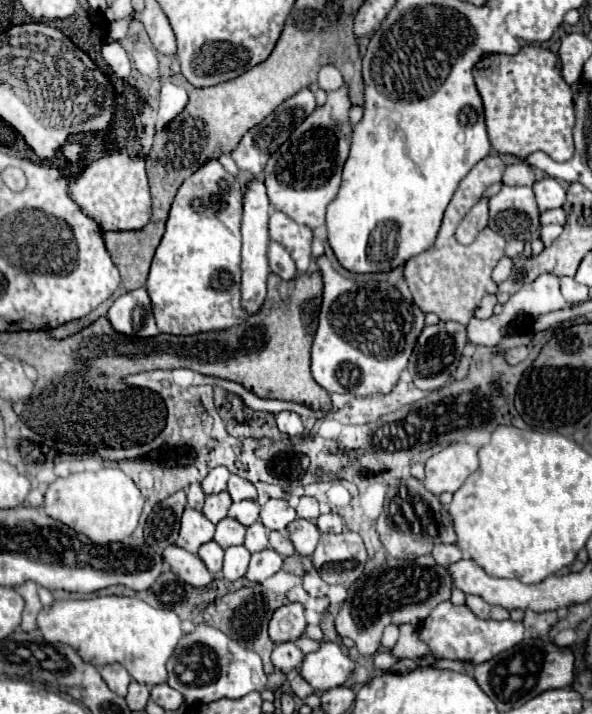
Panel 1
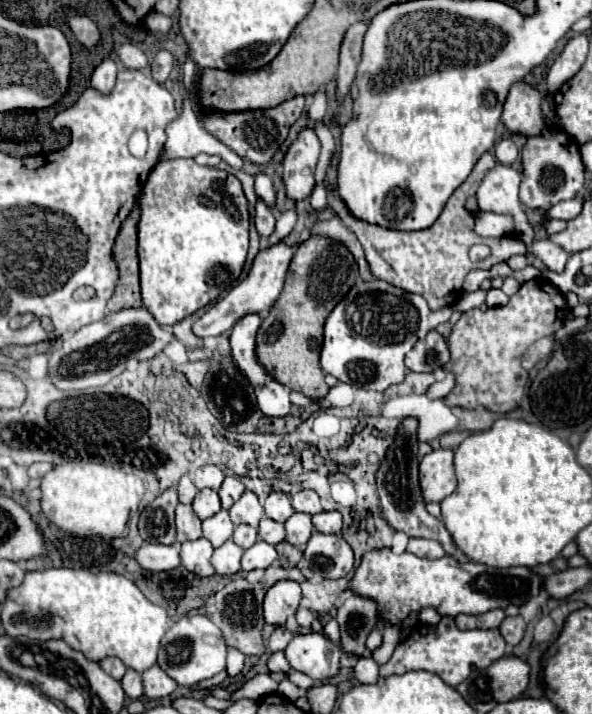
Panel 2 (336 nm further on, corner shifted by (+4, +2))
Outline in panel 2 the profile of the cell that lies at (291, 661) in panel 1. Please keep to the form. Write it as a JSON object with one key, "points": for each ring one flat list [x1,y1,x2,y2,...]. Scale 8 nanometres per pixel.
{"points":[[278,625,278,627,274,627,274,633,268,639,268,647,270,647,272,653,274,651,284,651,286,645,290,643,290,639,292,639,292,633,284,625]]}

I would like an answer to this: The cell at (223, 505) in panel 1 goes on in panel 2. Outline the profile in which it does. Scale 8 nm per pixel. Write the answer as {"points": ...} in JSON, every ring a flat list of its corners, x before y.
{"points":[[200,489,194,497,194,503,192,503,192,509,194,513,198,515,198,519,208,519,212,517,214,513,218,513,222,507,220,507,220,497,214,489]]}

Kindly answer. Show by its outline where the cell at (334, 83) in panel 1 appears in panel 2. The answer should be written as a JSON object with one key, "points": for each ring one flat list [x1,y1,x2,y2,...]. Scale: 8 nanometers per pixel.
{"points":[[320,89,316,95,314,95,314,101,308,109,308,117,312,123,320,123,324,119,324,113,326,113,326,95,324,91]]}

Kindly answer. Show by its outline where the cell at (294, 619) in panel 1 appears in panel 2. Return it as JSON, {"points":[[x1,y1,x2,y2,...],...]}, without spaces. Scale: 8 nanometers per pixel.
{"points":[[284,579,274,583,264,597,264,619,270,625,284,625,298,609,300,585]]}

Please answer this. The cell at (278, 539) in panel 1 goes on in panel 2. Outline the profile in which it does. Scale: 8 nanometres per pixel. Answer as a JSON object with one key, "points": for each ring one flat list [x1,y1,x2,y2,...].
{"points":[[264,517,260,521,260,527,258,527,258,537,270,545,278,545,280,541,284,541,286,533,284,533,284,525,282,523,276,523,274,519,268,519]]}

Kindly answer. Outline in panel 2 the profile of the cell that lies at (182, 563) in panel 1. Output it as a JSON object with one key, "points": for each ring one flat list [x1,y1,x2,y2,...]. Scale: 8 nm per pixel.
{"points":[[144,543,136,551,136,561,148,571,176,569,180,565,180,543,176,543,176,545]]}

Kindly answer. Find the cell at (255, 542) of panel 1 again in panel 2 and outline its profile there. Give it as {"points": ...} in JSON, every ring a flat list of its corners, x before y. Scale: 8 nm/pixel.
{"points":[[238,525,238,527,234,529,234,533,232,533,232,541,234,541,236,545,244,547,244,549,252,547,254,541,256,541,256,537,258,537,258,531,256,531,254,527,250,527,250,525]]}

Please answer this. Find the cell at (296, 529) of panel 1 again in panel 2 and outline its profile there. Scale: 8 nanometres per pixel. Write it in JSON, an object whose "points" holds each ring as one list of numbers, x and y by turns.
{"points":[[294,513,286,521,286,541,296,547,304,547,310,539,312,531,314,531,312,515,308,515,308,513]]}

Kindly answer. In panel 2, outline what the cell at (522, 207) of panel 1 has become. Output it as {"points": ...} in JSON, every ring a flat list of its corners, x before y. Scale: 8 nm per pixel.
{"points":[[496,163,492,167,484,181,478,187,476,199,478,199,478,211,492,211,492,213,510,213,516,221,516,235,524,243,532,243,534,231,528,223,520,199,518,199,518,187,520,187,522,175,514,171,510,165]]}

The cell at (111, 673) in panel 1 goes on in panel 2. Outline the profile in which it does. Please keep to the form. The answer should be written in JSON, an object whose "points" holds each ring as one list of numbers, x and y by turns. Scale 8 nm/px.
{"points":[[106,657,100,661,100,667,110,675,110,677,116,677,116,679,122,679,124,673,126,673,126,667,124,663,118,659,118,657]]}

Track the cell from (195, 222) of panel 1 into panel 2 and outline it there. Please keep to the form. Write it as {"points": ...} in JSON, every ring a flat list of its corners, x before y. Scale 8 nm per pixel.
{"points":[[194,159,160,161,142,189,138,201,138,261,140,261,140,291,144,307,160,325,174,325,194,311,206,307,234,281,238,281,248,253,248,201,240,181,220,169,202,167]]}

